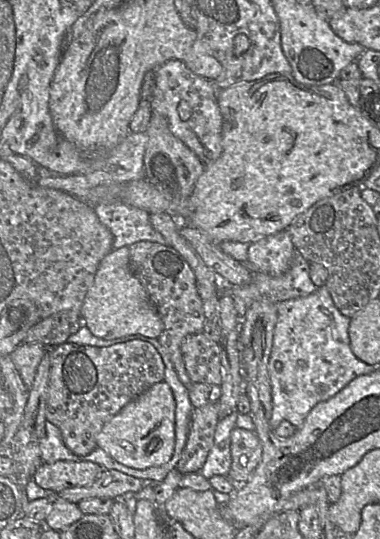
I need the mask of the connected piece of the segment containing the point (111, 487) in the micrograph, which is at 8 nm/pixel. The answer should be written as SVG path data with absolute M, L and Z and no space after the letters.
M111 469L104 470L88 486L68 488L59 493L53 493L53 496L57 495L73 503L93 497L119 499L124 493L138 492L147 485L155 486L157 484L150 484L142 479Z

